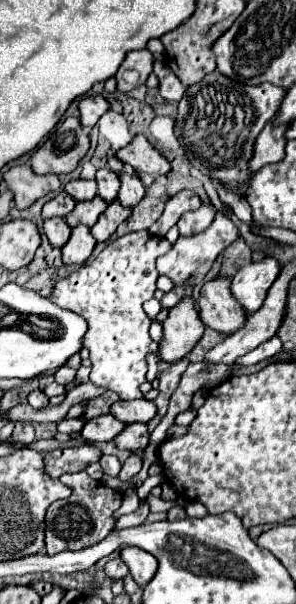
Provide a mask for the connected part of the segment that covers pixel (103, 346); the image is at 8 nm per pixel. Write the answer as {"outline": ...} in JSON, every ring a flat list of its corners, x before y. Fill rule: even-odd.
{"outline":[[149,230,129,232,113,240,93,262,79,268,65,280,59,280,53,288,51,300,65,310,71,310,85,318,87,334,83,346,89,348,93,360,91,382,117,392,123,400,143,398,141,384,147,382,147,362,145,356,153,350,157,352,157,342,149,336,151,318,143,312,143,298,153,296,157,290,157,268,155,260,171,250,167,238,157,238],[87,296,99,296,87,308]]}

